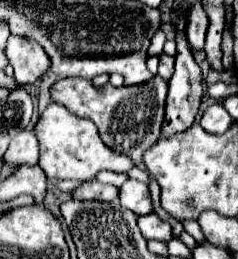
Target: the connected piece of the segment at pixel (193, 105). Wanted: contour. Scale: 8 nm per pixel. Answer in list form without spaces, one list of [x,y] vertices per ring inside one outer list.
[[[180,16],[178,22],[178,40],[176,40],[178,48],[176,48],[176,70],[174,76],[168,82],[168,100],[166,100],[166,120],[162,126],[162,136],[172,136],[174,132],[184,132],[186,128],[190,128],[194,124],[194,118],[198,114],[202,96],[204,96],[204,78],[202,78],[202,70],[200,66],[194,62],[192,50],[188,48],[188,42],[184,38],[184,16]]]

